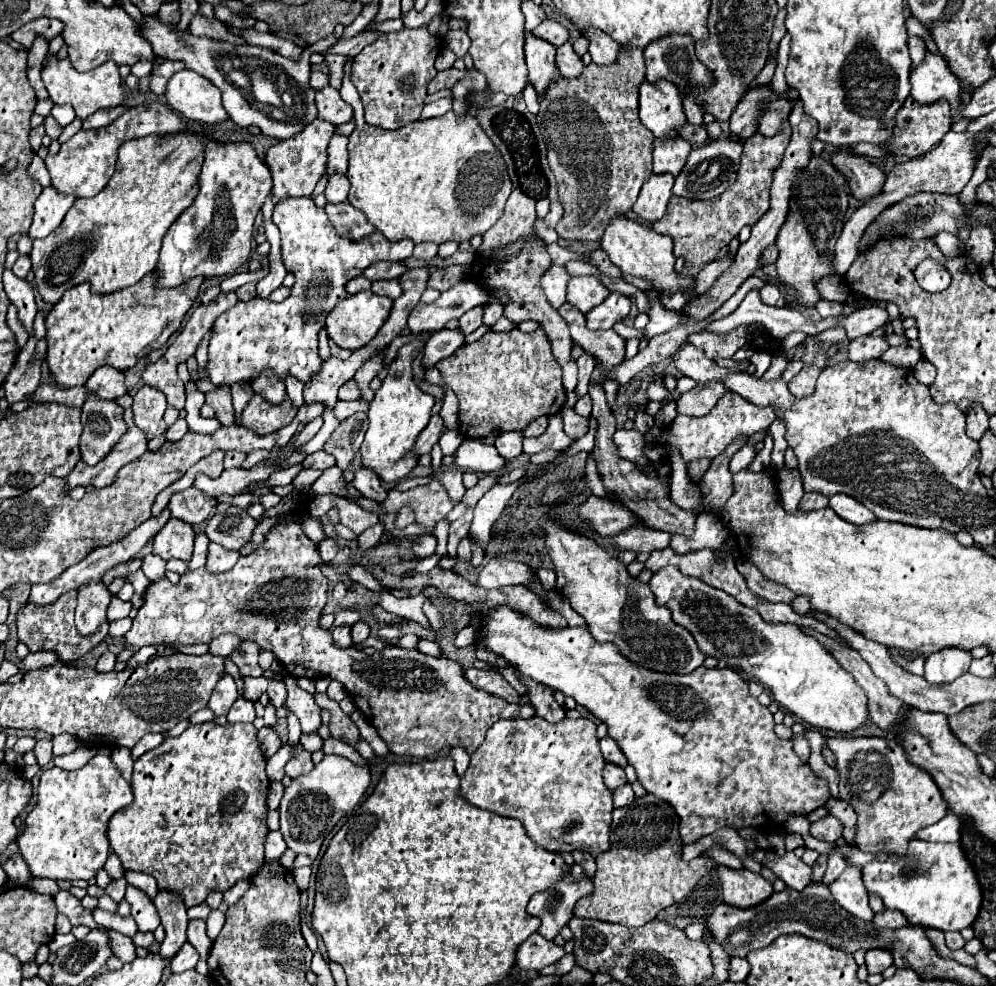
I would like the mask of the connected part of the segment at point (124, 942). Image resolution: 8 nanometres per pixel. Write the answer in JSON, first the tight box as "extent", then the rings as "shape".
{"extent":[105,930,135,964],"shape":[[[107,930],[105,934],[109,938],[109,946],[111,946],[113,954],[119,956],[123,964],[135,960],[135,946],[133,946],[133,942],[131,942],[129,936],[123,936],[123,934],[115,932],[115,930]]]}

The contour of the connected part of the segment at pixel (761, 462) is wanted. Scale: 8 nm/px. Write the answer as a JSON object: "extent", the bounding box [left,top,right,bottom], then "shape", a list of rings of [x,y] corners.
{"extent":[748,434,773,472],"shape":[[[770,434],[764,438],[764,447],[757,453],[753,461],[749,464],[748,469],[752,472],[760,472],[770,466],[771,452],[773,449],[773,439]]]}

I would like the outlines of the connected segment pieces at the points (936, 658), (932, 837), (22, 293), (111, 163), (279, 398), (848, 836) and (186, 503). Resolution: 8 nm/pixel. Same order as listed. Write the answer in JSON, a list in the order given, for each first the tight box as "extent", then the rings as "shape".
[{"extent":[925,648,971,684],"shape":[[[945,648],[925,660],[925,680],[929,684],[947,684],[969,670],[971,652],[959,652],[959,648]]]},{"extent":[917,812,961,842],"shape":[[[947,812],[947,816],[941,818],[937,824],[919,830],[917,838],[927,842],[959,842],[961,824],[959,820],[955,820],[955,816],[951,816],[951,812]]]},{"extent":[3,270,37,330],"shape":[[[5,270],[3,284],[5,284],[5,292],[7,292],[11,304],[15,304],[19,310],[19,320],[25,324],[27,330],[31,330],[33,318],[37,314],[37,304],[33,298],[31,284],[23,278],[17,278],[11,270]]]},{"extent":[45,102,187,198],"shape":[[[145,102],[145,104],[125,110],[115,122],[111,122],[105,128],[79,130],[73,138],[69,138],[65,144],[61,144],[59,154],[55,154],[55,156],[47,154],[45,166],[51,174],[53,186],[59,192],[73,194],[77,198],[95,196],[107,186],[109,178],[113,176],[115,164],[117,164],[117,150],[123,142],[127,142],[131,138],[143,138],[149,134],[163,136],[163,134],[173,134],[173,132],[183,132],[183,130],[187,130],[187,126],[175,110],[171,110],[169,106],[165,106],[161,102]]]},{"extent":[251,370,285,404],"shape":[[[273,370],[261,372],[257,376],[257,380],[251,382],[251,386],[257,394],[261,394],[265,400],[269,400],[273,404],[283,402],[283,398],[285,398],[285,384],[279,382],[279,376]]]},{"extent":[825,798,857,846],"shape":[[[835,798],[827,800],[825,806],[827,806],[829,812],[831,812],[835,818],[839,818],[841,824],[845,826],[845,830],[843,830],[845,842],[847,842],[849,846],[855,846],[855,828],[857,828],[857,814],[855,814],[855,810],[853,810],[847,802],[835,800]]]},{"extent":[169,486,217,524],"shape":[[[195,486],[175,492],[169,500],[169,512],[173,518],[179,518],[189,524],[201,524],[205,522],[215,508],[217,500],[213,496],[207,496],[205,492],[197,490]]]}]

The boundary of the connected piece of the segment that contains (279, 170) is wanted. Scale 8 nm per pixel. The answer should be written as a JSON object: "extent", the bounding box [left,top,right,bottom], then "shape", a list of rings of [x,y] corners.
{"extent":[265,120,335,198],"shape":[[[313,120],[307,124],[299,134],[277,142],[275,146],[269,148],[265,164],[269,166],[273,174],[273,194],[277,198],[301,198],[301,196],[311,196],[319,178],[325,172],[325,162],[327,162],[327,144],[335,132],[333,124],[327,124],[325,120]]]}

